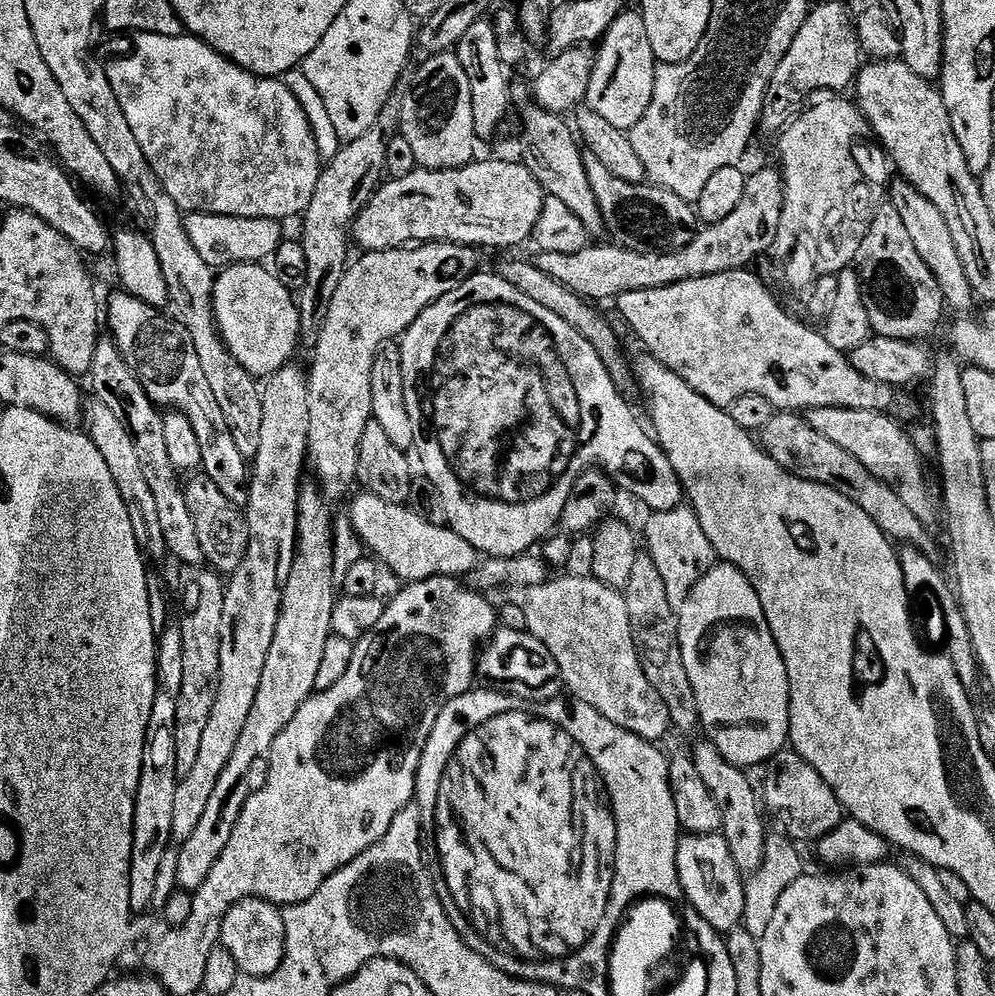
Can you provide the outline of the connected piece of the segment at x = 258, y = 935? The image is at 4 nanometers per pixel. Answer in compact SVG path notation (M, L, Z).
M240 900L220 927L220 944L244 976L272 976L284 960L284 914L268 900Z

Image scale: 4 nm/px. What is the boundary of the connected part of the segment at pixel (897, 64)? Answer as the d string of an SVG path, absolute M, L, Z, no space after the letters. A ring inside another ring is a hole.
M893 58L868 63L861 67L854 81L854 93L856 92L854 100L862 115L868 120L875 138L877 136L884 143L885 150L892 155L898 170L896 172L942 212L950 232L960 232L960 228L968 232L968 224L960 220L960 208L956 208L956 196L952 196L952 188L960 188L960 184L972 184L977 177L964 180L964 176L970 175L972 171L966 166L966 154L962 154L962 146L958 146L958 138L954 138L950 114L946 110L946 102L940 95L939 87L935 83L918 78L910 70L910 66L904 64L903 59Z

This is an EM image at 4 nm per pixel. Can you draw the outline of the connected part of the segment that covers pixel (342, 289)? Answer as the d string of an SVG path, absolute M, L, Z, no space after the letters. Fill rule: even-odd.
M386 251L367 252L361 255L361 259L355 263L353 261L349 268L345 271L343 278L339 282L338 290L335 291L334 298L331 299L327 308L324 310L324 322L316 342L314 350L314 358L312 360L312 370L308 372L308 396L307 396L307 412L308 412L308 448L309 463L316 472L315 479L321 490L321 495L330 502L342 499L355 486L359 475L360 464L360 444L361 436L365 432L365 427L371 423L371 414L375 411L376 390L372 382L374 378L374 366L376 364L376 356L380 352L380 348L388 341L395 338L399 339L404 331L420 316L422 310L429 308L438 298L444 297L450 292L449 288L436 288L436 296L428 296L428 268L388 268L388 253Z

